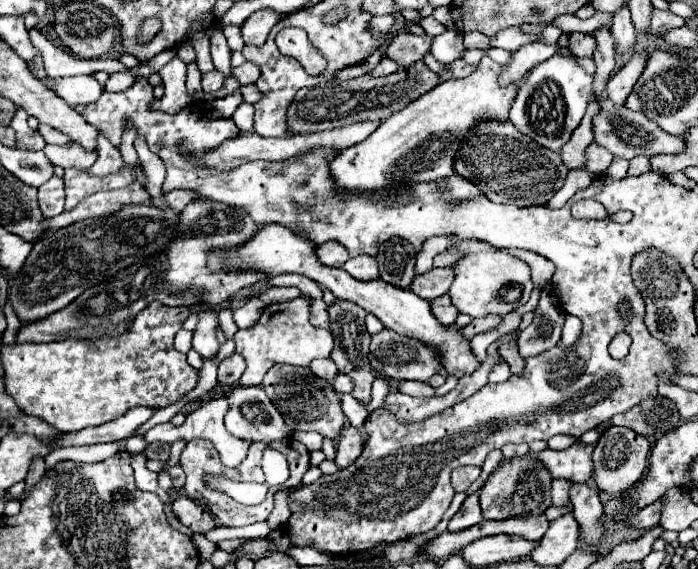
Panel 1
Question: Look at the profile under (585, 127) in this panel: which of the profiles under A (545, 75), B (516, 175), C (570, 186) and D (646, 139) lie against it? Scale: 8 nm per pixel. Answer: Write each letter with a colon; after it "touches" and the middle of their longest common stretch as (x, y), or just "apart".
A: touches (576, 127)
B: touches (562, 162)
C: touches (576, 169)
D: touches (592, 118)

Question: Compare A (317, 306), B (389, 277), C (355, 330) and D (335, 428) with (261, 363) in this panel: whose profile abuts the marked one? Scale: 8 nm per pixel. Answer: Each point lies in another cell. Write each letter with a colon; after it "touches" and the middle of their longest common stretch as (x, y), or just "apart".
A: touches (309, 318)
B: apart
C: touches (333, 341)
D: touches (281, 363)

